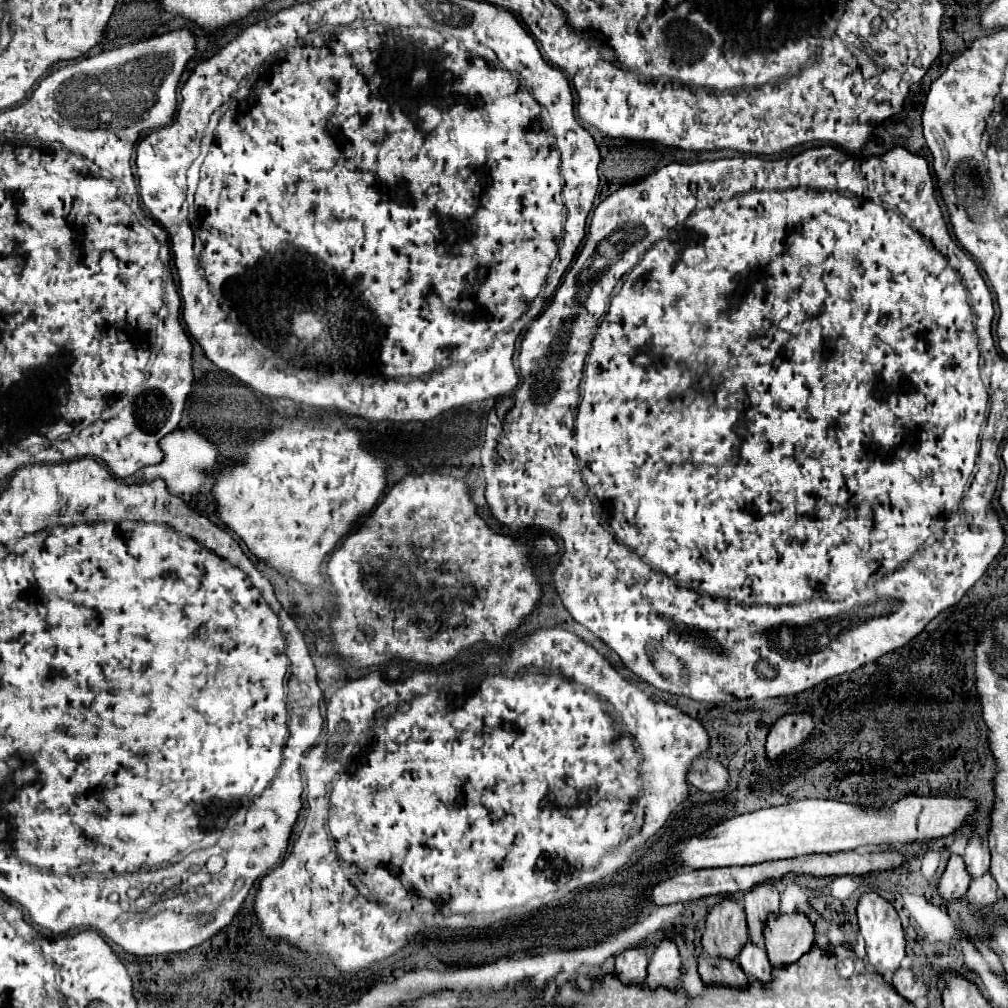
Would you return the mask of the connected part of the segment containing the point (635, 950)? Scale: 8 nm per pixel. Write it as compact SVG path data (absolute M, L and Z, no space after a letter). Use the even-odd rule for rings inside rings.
M632 947L626 949L616 957L616 973L622 979L622 983L634 983L646 979L646 967L648 967L648 953L644 947Z

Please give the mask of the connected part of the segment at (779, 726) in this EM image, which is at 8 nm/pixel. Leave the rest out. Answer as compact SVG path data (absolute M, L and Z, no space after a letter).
M786 713L770 727L768 743L766 743L766 755L770 759L776 759L788 749L798 747L814 729L812 713Z

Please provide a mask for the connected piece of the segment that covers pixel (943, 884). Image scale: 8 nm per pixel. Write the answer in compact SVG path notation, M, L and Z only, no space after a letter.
M950 855L948 859L948 865L946 865L946 871L940 879L940 895L944 899L958 899L958 897L964 897L964 893L968 891L968 885L970 885L972 877L966 869L966 863L960 855Z

